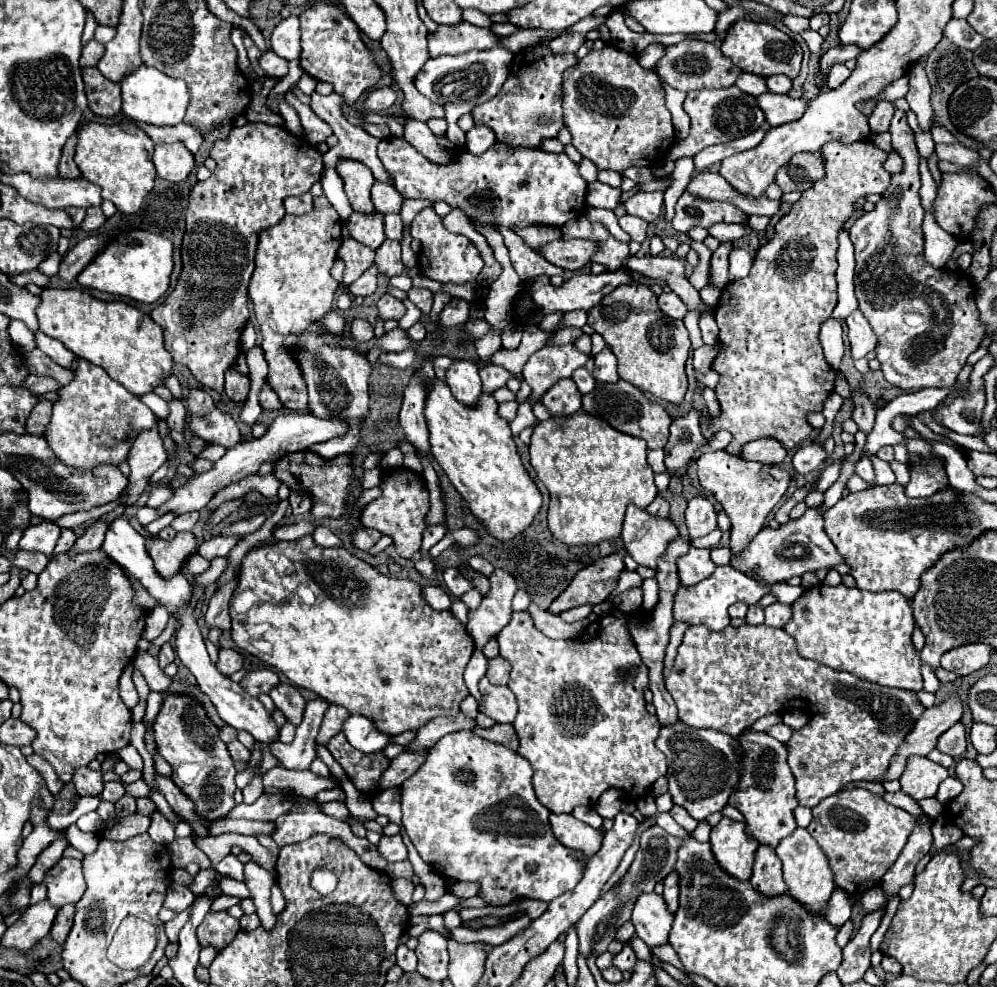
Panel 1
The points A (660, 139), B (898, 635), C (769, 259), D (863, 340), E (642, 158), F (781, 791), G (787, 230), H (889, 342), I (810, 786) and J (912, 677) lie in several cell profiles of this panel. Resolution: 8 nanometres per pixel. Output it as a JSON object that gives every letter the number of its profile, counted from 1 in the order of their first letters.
{"A":1,"B":2,"C":3,"D":4,"E":1,"F":5,"G":3,"H":6,"I":7,"J":2}

